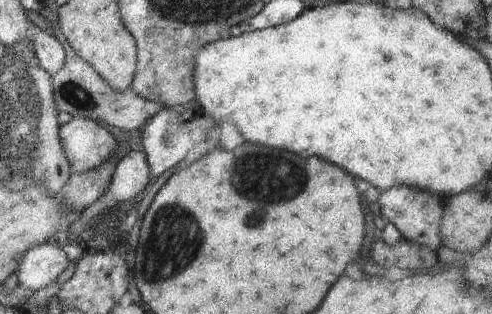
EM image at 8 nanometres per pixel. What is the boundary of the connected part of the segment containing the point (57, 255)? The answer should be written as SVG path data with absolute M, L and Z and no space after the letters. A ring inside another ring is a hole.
M53 241L41 246L31 246L19 262L19 268L16 270L17 278L23 287L35 292L59 281L63 270L70 263L65 252Z

